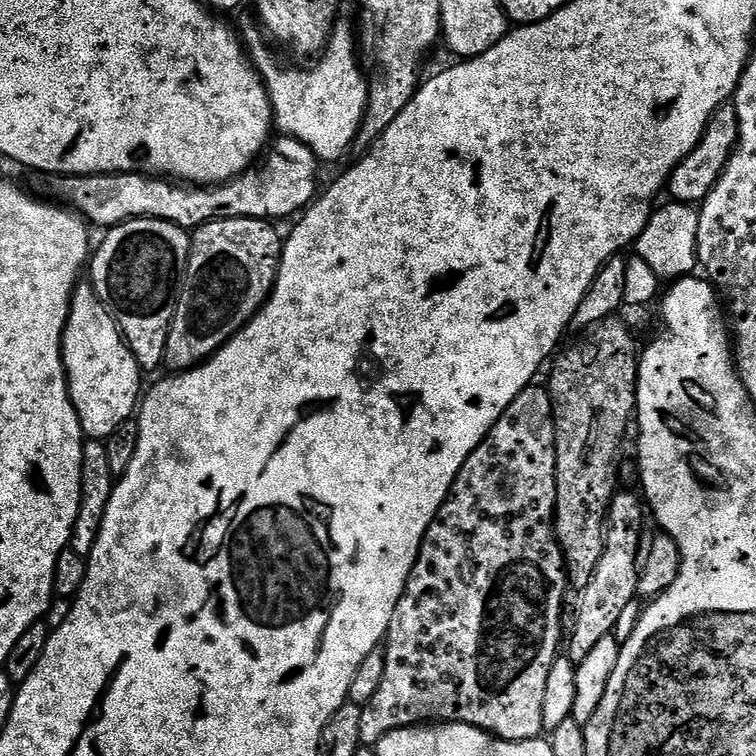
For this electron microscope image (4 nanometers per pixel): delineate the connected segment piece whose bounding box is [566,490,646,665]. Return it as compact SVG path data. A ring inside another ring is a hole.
M617 491L612 498L612 504L608 508L608 526L604 538L604 553L598 562L594 572L594 578L589 580L586 587L579 589L580 601L576 604L576 621L572 624L572 637L567 637L566 654L571 658L572 663L578 665L602 642L602 638L613 635L616 632L616 624L625 619L628 607L632 604L632 599L637 599L640 591L640 573L642 571L642 548L640 543L644 540L644 512L646 516L646 504L639 495L632 492Z

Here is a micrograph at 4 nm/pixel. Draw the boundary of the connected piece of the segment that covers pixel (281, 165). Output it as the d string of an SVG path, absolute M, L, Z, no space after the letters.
M280 138L263 153L262 159L247 168L240 176L227 180L225 184L211 186L185 186L180 182L173 182L168 178L157 178L138 172L99 172L93 176L61 176L59 174L40 174L36 181L30 185L31 191L37 197L48 202L55 202L61 206L67 206L73 212L80 213L89 225L100 227L100 230L116 228L119 224L125 224L127 220L165 220L171 224L177 224L185 230L195 230L204 224L215 220L229 220L230 218L254 218L255 220L267 220L277 222L283 216L295 217L303 213L313 200L317 199L316 167L318 161L300 140Z

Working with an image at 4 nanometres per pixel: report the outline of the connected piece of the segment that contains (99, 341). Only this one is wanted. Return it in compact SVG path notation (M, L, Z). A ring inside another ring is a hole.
M88 282L77 284L72 295L64 331L64 373L68 375L68 396L80 415L80 425L87 439L107 441L118 426L133 419L142 400L142 370L120 335L116 319Z

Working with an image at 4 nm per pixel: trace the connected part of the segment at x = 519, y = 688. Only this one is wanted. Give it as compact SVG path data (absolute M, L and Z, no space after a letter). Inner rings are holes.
M529 386L524 388L522 394L518 394L518 398L514 398L514 402L510 402L510 406L504 411L502 418L498 418L498 422L494 422L494 426L488 431L484 441L472 451L470 458L466 458L462 470L458 470L458 474L452 483L452 488L448 491L448 496L444 499L444 505L438 510L438 514L433 518L432 524L428 528L428 533L424 536L420 553L414 562L412 573L404 587L404 596L400 599L398 606L394 610L394 618L390 618L388 634L382 644L384 657L386 658L386 674L382 674L382 682L378 685L378 694L374 694L374 698L370 698L370 702L363 705L360 709L360 713L362 714L362 726L360 727L361 745L374 746L379 740L386 738L386 734L390 734L394 730L413 726L424 726L429 722L469 724L502 740L535 740L544 732L542 701L546 694L546 678L550 678L550 666L554 666L556 657L562 648L562 636L560 640L560 615L564 612L564 591L568 587L570 588L570 581L564 566L564 549L561 548L556 537L556 423L554 422L554 410L552 409L552 399L550 398L547 387L536 387Z

